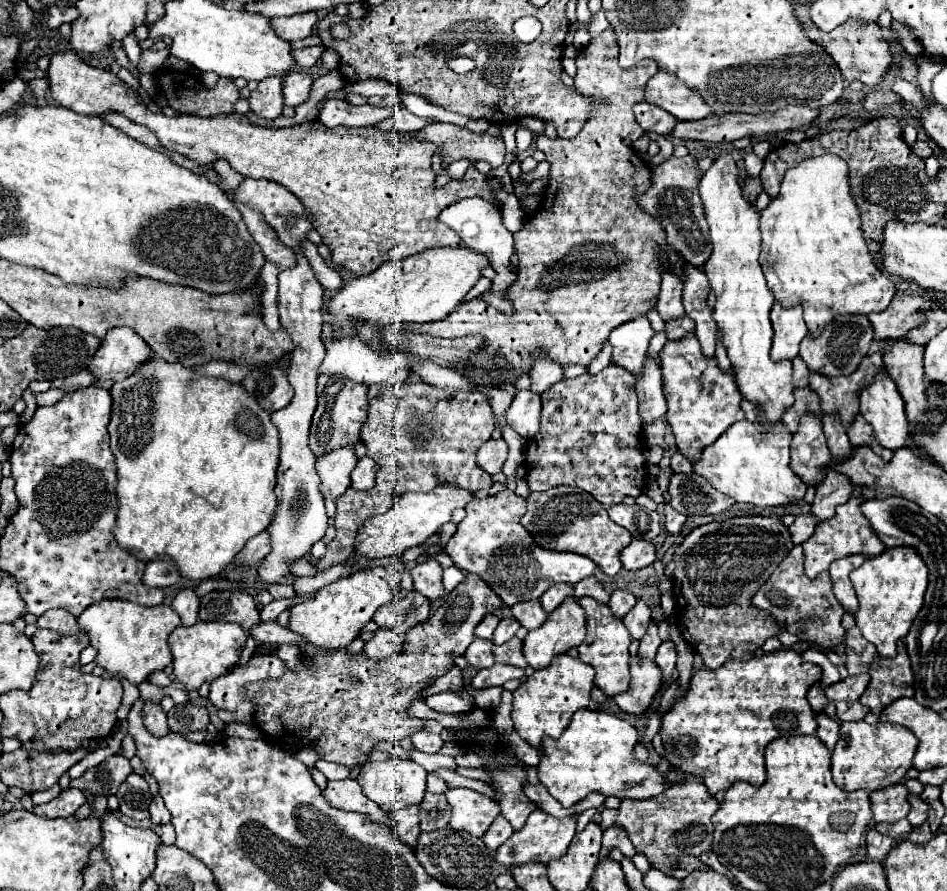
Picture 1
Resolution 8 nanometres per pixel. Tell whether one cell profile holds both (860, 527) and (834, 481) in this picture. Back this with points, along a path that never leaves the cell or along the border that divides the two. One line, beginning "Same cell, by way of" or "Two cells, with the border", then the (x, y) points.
Two cells, with the border (817, 524), (832, 520), (836, 509), (841, 504), (849, 501), (852, 496)

